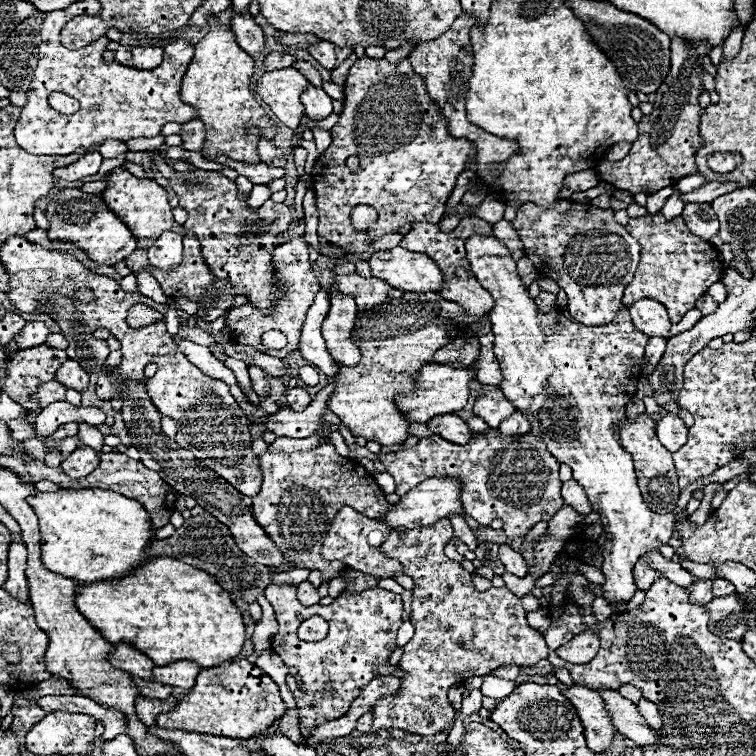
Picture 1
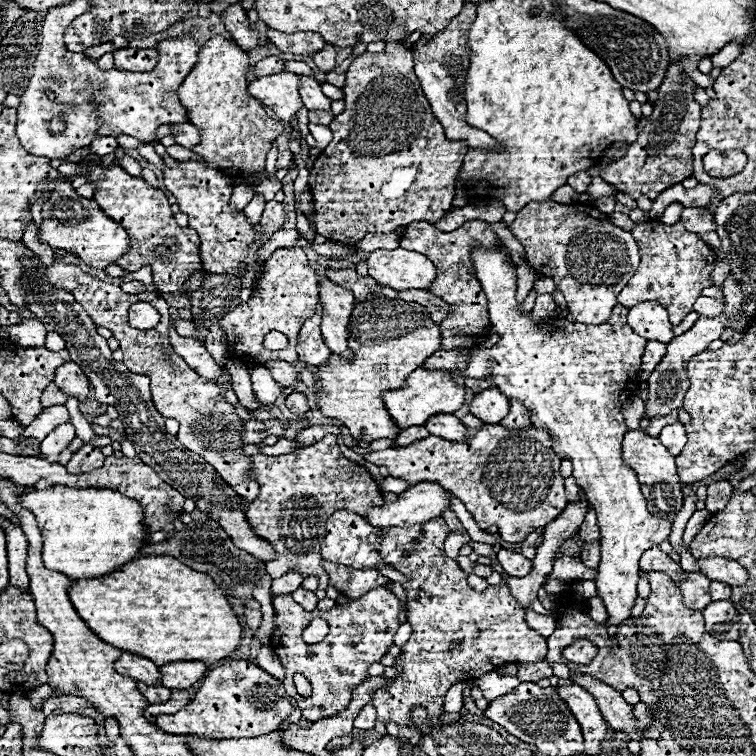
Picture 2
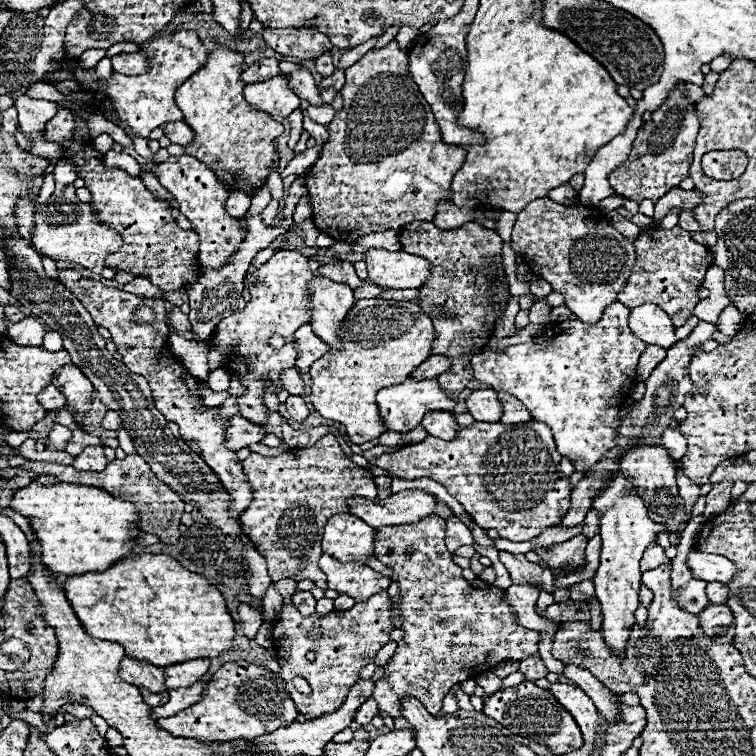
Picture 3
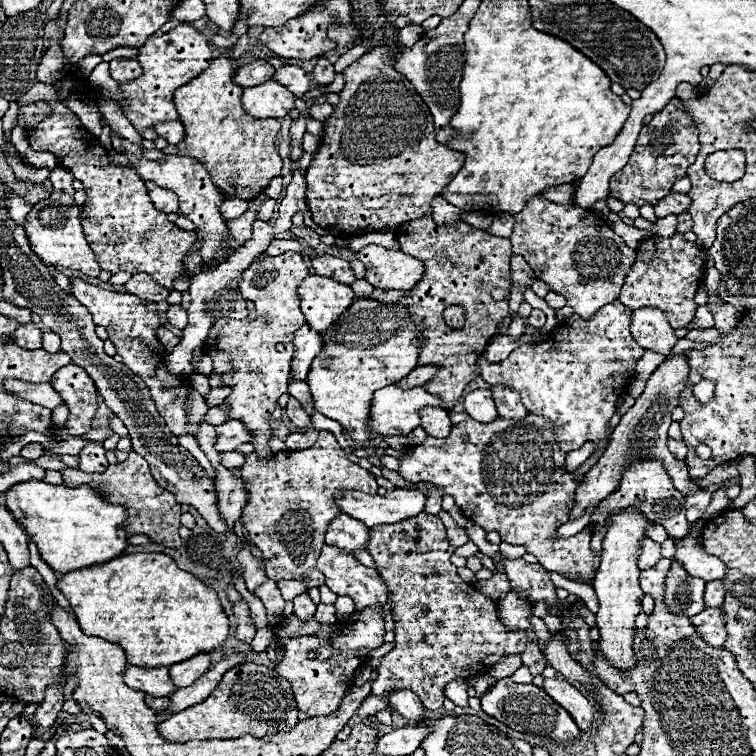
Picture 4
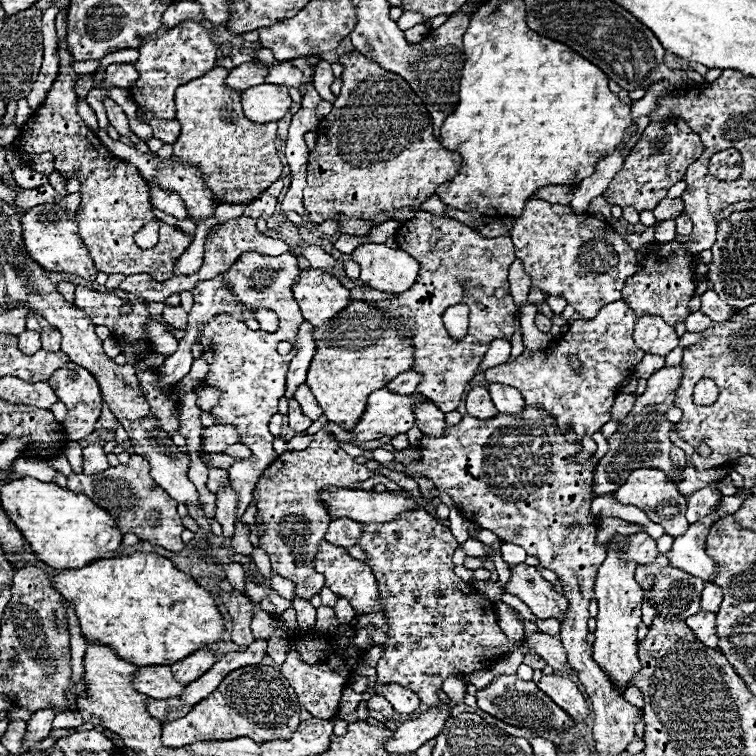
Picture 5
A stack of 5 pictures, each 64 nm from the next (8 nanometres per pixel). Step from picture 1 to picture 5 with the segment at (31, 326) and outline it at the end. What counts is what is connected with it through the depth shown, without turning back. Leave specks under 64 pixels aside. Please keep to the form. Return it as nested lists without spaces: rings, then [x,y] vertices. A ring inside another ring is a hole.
[[[24,330],[18,334],[18,348],[24,354],[34,354],[36,350],[40,350],[40,332],[34,330]]]

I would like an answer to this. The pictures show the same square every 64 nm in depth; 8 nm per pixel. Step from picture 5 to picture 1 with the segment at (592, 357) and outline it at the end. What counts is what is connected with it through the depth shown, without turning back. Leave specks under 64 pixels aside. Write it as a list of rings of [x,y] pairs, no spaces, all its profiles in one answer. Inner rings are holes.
[[[474,234],[466,238],[466,258],[478,282],[494,296],[496,302],[490,312],[490,320],[494,332],[494,354],[504,376],[500,390],[520,412],[526,414],[532,424],[530,432],[542,438],[548,452],[560,464],[568,464],[572,468],[572,478],[584,486],[588,500],[600,514],[602,526],[608,532],[602,562],[602,572],[606,576],[606,582],[602,584],[604,598],[608,602],[628,602],[636,592],[636,584],[632,578],[632,568],[636,560],[646,552],[658,550],[662,544],[668,544],[676,522],[674,514],[656,514],[646,506],[636,484],[632,456],[620,446],[614,434],[614,424],[622,420],[626,410],[624,406],[636,394],[636,378],[640,378],[638,374],[644,366],[644,348],[648,344],[648,336],[634,328],[628,306],[622,306],[616,318],[604,326],[584,326],[580,322],[574,322],[572,318],[566,318],[558,306],[554,306],[546,314],[540,314],[534,298],[530,298],[528,288],[520,280],[516,260],[512,258],[506,244],[500,242],[496,236]]]

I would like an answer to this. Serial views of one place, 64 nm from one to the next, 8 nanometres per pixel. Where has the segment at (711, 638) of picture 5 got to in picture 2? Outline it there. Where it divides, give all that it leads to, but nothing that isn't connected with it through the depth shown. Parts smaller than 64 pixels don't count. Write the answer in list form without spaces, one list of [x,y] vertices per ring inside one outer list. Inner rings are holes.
[[[722,600],[722,602],[710,602],[704,610],[704,620],[706,620],[706,626],[708,630],[712,630],[714,626],[718,624],[734,624],[734,622],[740,622],[740,614],[736,612],[734,604],[730,600]]]

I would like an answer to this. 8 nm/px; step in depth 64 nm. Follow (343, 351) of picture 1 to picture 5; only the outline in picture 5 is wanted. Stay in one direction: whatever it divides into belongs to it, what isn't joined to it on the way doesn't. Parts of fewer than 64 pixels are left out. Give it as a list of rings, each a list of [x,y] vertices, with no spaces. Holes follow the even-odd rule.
[[[312,268],[302,270],[302,276],[292,290],[304,320],[308,320],[312,326],[326,324],[340,310],[344,310],[350,300],[350,290],[346,286],[342,286],[334,276]]]

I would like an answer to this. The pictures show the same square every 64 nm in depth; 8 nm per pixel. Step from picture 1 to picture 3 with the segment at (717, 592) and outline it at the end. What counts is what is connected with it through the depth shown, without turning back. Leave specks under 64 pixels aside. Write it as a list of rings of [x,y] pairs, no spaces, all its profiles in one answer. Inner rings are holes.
[[[708,582],[706,594],[708,594],[708,600],[710,600],[712,604],[726,602],[726,600],[728,600],[728,586],[722,584],[722,582]]]

